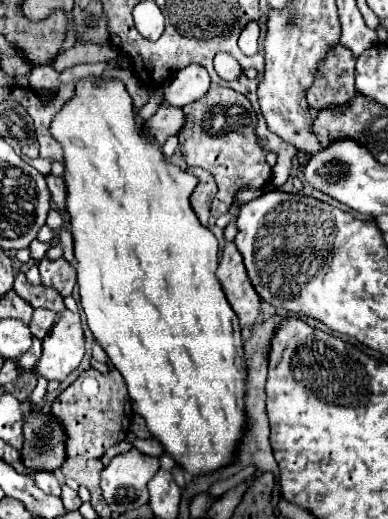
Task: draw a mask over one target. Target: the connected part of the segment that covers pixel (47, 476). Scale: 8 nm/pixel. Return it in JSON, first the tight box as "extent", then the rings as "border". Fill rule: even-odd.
{"extent":[34,472,60,496],"border":[[[36,472],[34,480],[36,480],[36,486],[40,490],[44,490],[46,494],[60,496],[60,484],[58,484],[58,480],[56,480],[54,474],[50,474],[50,472]]]}

